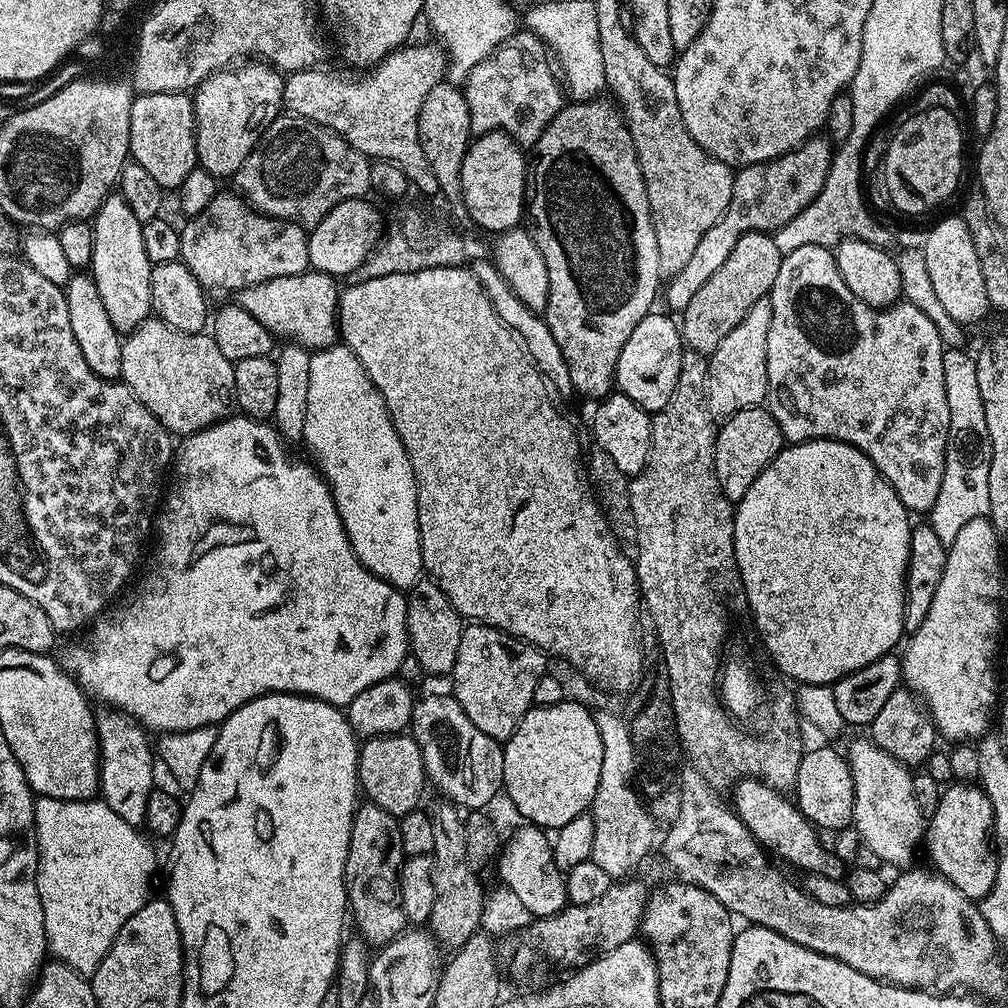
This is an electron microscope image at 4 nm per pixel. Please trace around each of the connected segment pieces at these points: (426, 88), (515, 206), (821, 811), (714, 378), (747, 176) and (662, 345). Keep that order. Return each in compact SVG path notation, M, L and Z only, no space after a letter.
M409 43L397 48L371 71L361 75L364 76L361 80L347 80L346 77L335 76L332 72L320 72L319 67L291 72L284 76L283 111L306 118L323 128L329 128L373 161L389 160L402 169L413 189L417 188L424 196L439 197L438 178L434 175L434 170L426 159L426 153L422 151L422 142L418 138L418 114L422 110L422 102L426 102L426 94L430 94L430 90L434 90L434 86L438 86L445 79L450 61L439 43L431 43Z
M485 132L477 135L468 146L462 168L463 203L468 210L468 220L491 234L509 232L517 227L526 216L526 189L530 184L530 164L524 161L525 149L516 139L505 132Z
M809 747L798 766L794 785L794 803L802 815L817 829L825 828L835 834L844 828L853 827L854 821L854 778L850 774L848 761L832 748Z
M771 295L758 298L750 306L746 318L722 338L718 350L708 357L708 409L713 420L728 420L738 410L761 407L768 398L768 379L766 378L766 334L770 334Z
M817 134L799 148L787 152L785 156L775 156L773 160L761 164L747 164L739 169L732 178L730 202L723 218L714 222L714 226L710 226L706 234L702 234L690 262L686 262L686 266L682 266L678 274L670 277L663 289L662 300L673 308L671 311L680 314L686 306L690 306L694 294L698 294L698 289L722 267L726 258L730 258L730 250L734 250L734 242L738 242L738 238L748 232L774 234L779 228L786 226L790 218L810 206L810 202L818 198L826 182L833 155L833 145L823 135Z
M659 310L649 312L638 326L634 326L630 338L626 338L626 346L622 346L622 354L618 354L615 387L649 414L661 412L666 402L670 402L670 394L674 394L674 386L678 386L678 370L682 370L686 351L677 321L668 316L663 316Z

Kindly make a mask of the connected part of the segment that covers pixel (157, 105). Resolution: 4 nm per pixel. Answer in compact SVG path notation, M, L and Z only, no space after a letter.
M182 92L140 94L130 110L131 159L153 176L165 190L179 190L186 174L198 166L196 158L196 106L191 95Z

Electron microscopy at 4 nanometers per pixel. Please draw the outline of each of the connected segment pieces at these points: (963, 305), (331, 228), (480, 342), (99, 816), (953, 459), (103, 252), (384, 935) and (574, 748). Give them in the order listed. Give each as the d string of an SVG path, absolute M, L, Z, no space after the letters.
M956 214L938 221L922 242L922 249L935 296L956 323L970 326L982 319L984 315L989 315L986 285L982 282L982 266L978 262L978 250L974 250L974 238L970 238L970 230L966 226L963 215Z
M368 198L338 202L334 210L326 214L308 232L308 262L311 271L321 272L333 278L347 278L380 243L382 220L380 212Z
M467 267L435 268L418 270L414 274L370 278L370 282L348 284L345 289L338 296L338 336L344 347L362 362L362 370L370 374L370 382L374 382L382 394L388 413L392 415L394 430L398 430L398 438L402 438L402 446L406 446L406 454L412 460L424 572L440 585L465 621L499 628L517 640L527 640L545 654L564 652L564 656L572 656L584 672L596 676L598 683L627 690L628 684L636 681L636 672L640 672L640 636L636 636L636 587L632 568L622 563L624 556L620 556L616 544L612 544L616 532L608 527L609 517L596 513L596 508L588 508L588 492L580 492L580 476L572 476L572 454L566 442L576 435L577 429L560 413L557 397L548 381L525 352L516 333L493 310L478 278Z
M49 796L39 797L34 806L34 822L36 845L40 847L36 885L42 902L49 953L80 976L91 978L110 946L114 946L118 930L122 930L128 919L138 914L153 895L152 875L156 872L153 841L137 825L118 818L102 798L55 800Z
M964 348L944 349L942 358L942 378L946 378L946 406L950 406L950 434L946 442L946 470L942 474L942 486L938 490L938 498L934 498L934 506L930 513L930 523L934 534L942 538L944 544L952 544L954 538L962 531L966 522L974 522L974 518L985 518L991 513L990 506L990 458L992 457L992 439L990 426L986 426L986 406L982 402L982 390L978 390L978 370L976 356Z
M110 194L102 206L91 217L94 234L94 254L90 265L92 281L98 286L98 295L110 314L110 322L121 334L134 331L139 324L153 315L150 294L150 274L152 263L146 258L146 246L142 242L142 222L134 218L134 210L119 194Z
M371 802L361 803L355 814L352 815L344 885L348 888L348 907L351 919L352 916L356 919L355 931L370 946L389 944L395 936L400 936L406 931L408 919L402 910L402 898L400 897L400 867L404 864L405 859L399 819L391 816L386 810L382 810L382 806Z
M565 699L561 704L554 706L531 707L527 714L522 718L522 722L518 722L518 726L514 730L514 734L509 740L503 741L504 749L504 783L503 791L508 791L508 796L512 799L512 804L525 817L527 823L534 824L538 828L545 830L559 830L562 826L566 826L566 822L571 822L573 818L578 818L578 814L589 811L592 807L592 799L598 790L598 777L602 775L602 734L598 734L598 726L596 718L593 716L591 708L587 708L579 699Z

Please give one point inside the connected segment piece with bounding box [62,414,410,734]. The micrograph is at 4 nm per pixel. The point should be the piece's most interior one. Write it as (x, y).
(253, 587)

